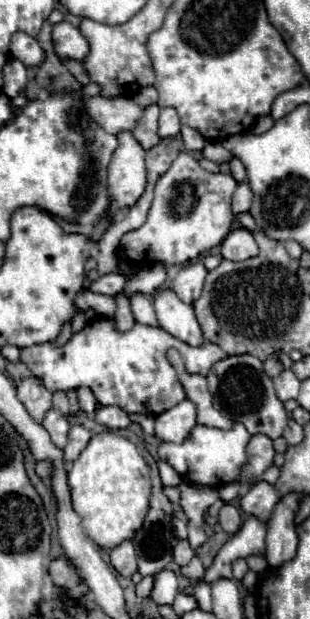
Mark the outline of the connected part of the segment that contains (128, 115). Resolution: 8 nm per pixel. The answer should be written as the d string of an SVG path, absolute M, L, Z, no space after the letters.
M97 95L97 97L87 99L87 113L107 133L117 135L121 131L133 131L137 121L143 115L143 109L129 97L103 99Z

